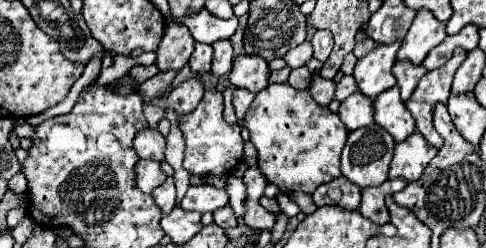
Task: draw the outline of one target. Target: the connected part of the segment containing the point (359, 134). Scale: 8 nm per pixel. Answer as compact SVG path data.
M377 125L349 133L341 153L341 175L357 187L377 187L387 179L393 157L393 137Z

